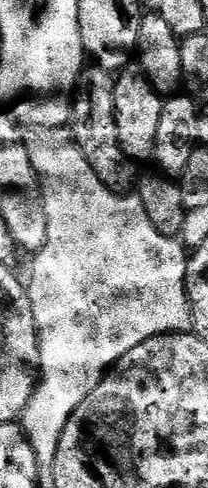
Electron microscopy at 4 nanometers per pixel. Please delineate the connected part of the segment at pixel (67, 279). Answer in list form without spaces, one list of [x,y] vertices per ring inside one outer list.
[[[34,128],[29,133],[30,139],[25,139],[24,145],[40,187],[46,239],[31,257],[34,259],[30,262],[30,282],[26,286],[38,334],[36,366],[42,369],[42,378],[40,374],[20,415],[21,429],[27,435],[65,426],[74,409],[89,396],[95,379],[119,362],[124,351],[175,329],[174,302],[181,303],[186,293],[188,261],[181,241],[161,234],[150,223],[138,197],[125,198],[125,193],[109,190],[102,183],[65,129]]]

